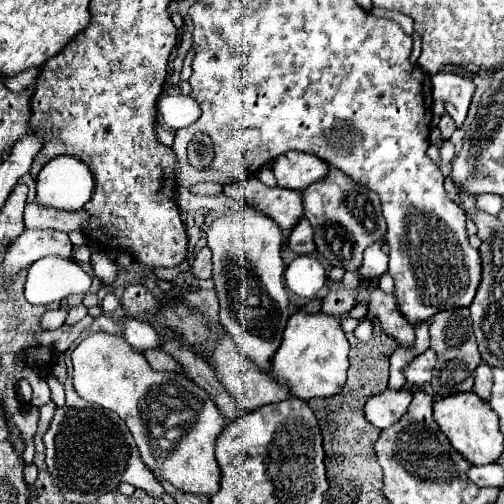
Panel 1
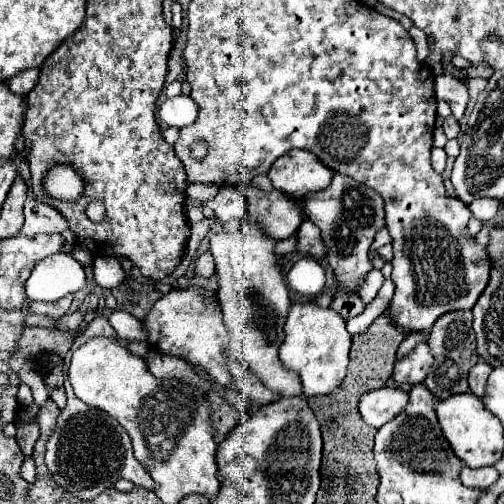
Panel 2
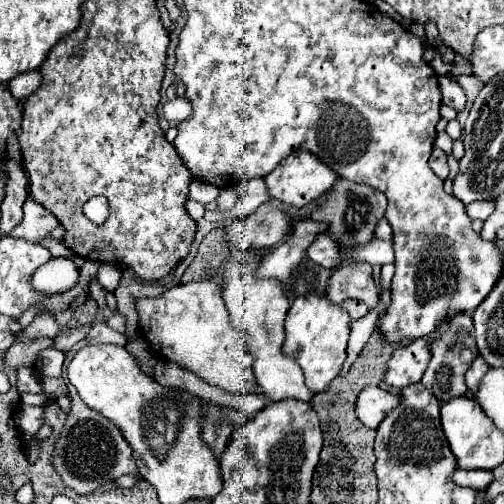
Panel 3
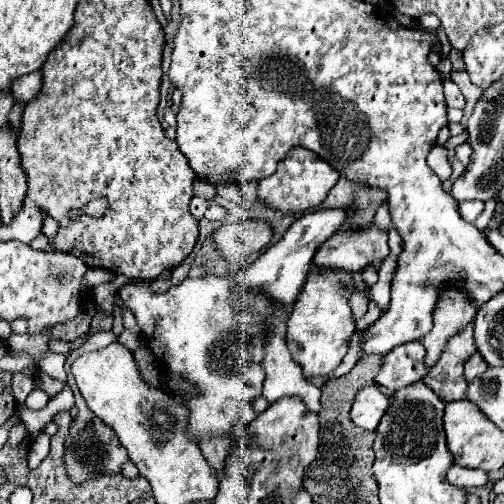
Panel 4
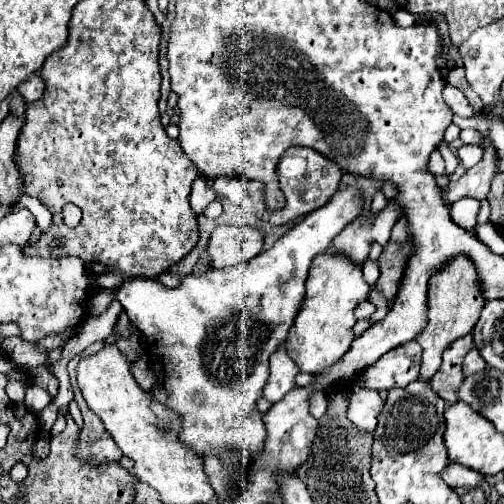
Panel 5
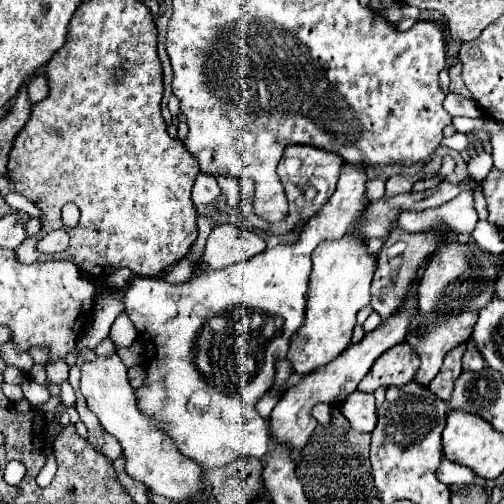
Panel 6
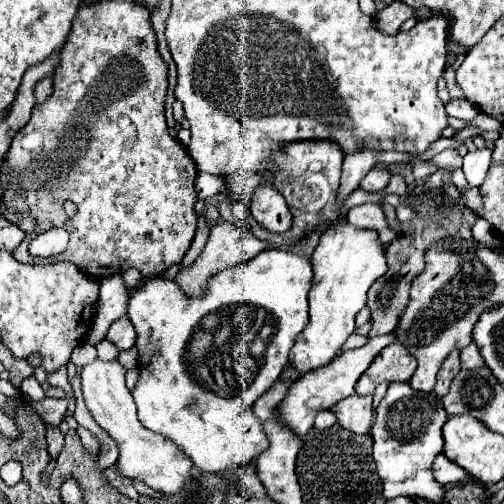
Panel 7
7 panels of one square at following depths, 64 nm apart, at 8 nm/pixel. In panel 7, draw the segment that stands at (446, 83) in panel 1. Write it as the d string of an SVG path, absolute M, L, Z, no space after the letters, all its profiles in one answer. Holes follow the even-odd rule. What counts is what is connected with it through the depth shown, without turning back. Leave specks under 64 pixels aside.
M450 100L446 104L446 114L460 120L472 120L478 114L478 108L468 100Z

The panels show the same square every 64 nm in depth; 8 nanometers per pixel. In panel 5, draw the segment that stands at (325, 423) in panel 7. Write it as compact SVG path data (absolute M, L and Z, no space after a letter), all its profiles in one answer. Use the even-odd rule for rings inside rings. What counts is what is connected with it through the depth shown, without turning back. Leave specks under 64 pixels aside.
M320 392L312 394L312 398L310 398L310 408L312 408L312 416L314 416L314 418L322 418L324 412L326 412L326 406L328 406L328 400L326 400L324 394L320 394Z

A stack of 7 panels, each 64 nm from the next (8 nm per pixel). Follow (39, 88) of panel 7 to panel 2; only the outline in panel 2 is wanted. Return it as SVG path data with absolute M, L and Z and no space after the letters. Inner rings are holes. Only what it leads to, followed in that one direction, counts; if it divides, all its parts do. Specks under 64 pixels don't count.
M32 68L32 70L24 70L24 72L16 74L14 78L10 78L10 80L8 80L8 86L10 86L10 90L12 90L14 94L26 96L26 94L36 86L38 74L40 74L40 70L34 70L34 68Z

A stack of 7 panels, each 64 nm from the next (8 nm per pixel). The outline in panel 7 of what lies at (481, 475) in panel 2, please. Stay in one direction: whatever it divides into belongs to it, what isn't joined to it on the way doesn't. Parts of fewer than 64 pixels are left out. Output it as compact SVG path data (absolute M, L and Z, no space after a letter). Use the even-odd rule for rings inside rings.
M444 454L436 456L432 464L432 472L440 484L458 484L468 476L458 464L452 464Z

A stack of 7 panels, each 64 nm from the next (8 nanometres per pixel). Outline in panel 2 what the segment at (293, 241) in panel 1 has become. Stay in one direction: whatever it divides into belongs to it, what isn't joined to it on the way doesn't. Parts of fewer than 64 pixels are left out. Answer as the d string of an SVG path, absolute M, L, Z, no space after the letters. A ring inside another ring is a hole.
M310 220L302 222L296 232L296 252L304 256L312 256L314 260L326 258L326 248L322 242L320 230Z

